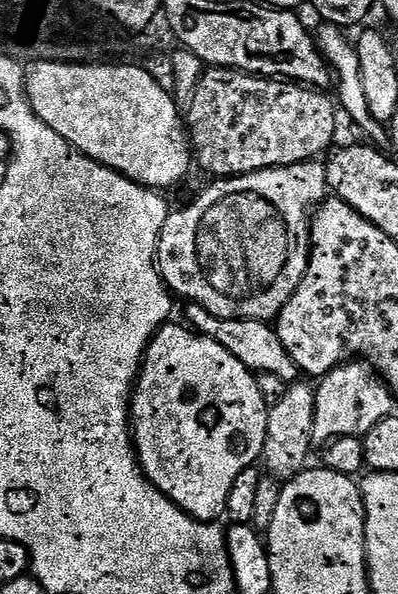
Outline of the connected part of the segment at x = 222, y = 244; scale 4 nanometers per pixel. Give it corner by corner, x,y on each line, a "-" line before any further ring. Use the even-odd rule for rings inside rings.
302,162
288,164
285,168
260,168
258,172
246,172
244,176
217,178
209,183
213,184
207,185
190,204
185,204
182,208
174,207
172,209
163,230
157,235
155,263
157,272
161,275
161,281
165,283
165,287
169,289
174,297
180,298
182,296
185,302
189,304
203,306
203,310
215,314
215,318
272,321
280,312
282,304
289,299
289,293
296,288
299,279
298,273
296,271
293,273
293,268
289,265
289,216
291,219
297,220
304,214
305,208
310,207
309,209
312,209
318,202
326,199
325,164
321,162

